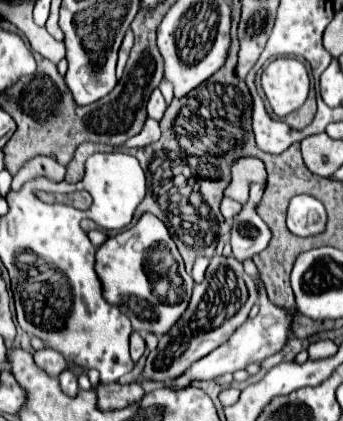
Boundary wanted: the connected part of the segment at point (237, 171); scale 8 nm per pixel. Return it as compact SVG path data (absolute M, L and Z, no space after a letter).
M241 158L233 164L233 180L225 190L225 196L245 204L249 200L251 184L266 184L267 172L259 158Z

